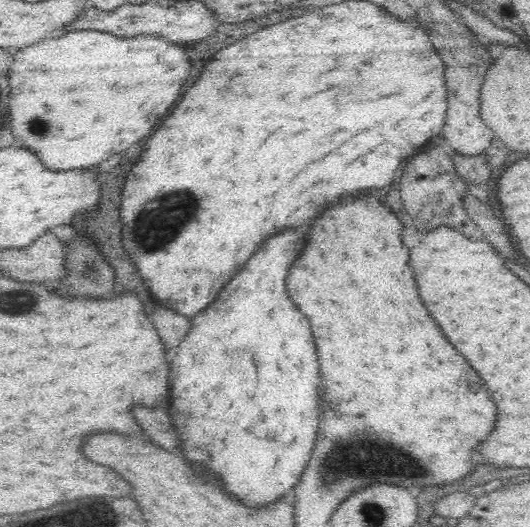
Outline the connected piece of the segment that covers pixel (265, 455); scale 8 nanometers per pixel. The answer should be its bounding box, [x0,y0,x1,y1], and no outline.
[171,225,321,507]

